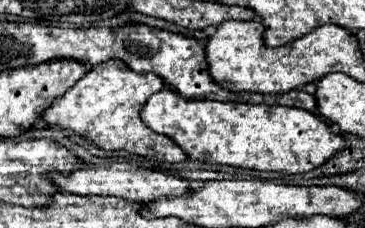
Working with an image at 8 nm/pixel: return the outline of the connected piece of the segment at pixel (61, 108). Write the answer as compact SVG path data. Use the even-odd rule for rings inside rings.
M110 60L110 62L98 64L90 72L86 72L86 76L80 78L62 98L58 98L42 114L42 118L46 124L56 124L56 126L74 130L78 136L92 140L102 150L128 150L128 152L134 152L134 154L140 154L144 158L158 160L158 162L184 162L188 158L186 152L176 142L172 142L168 136L156 134L154 130L150 130L140 118L140 110L146 104L146 100L162 88L164 88L164 80L160 76L134 74L134 70L130 70L126 64L122 64L122 60Z

